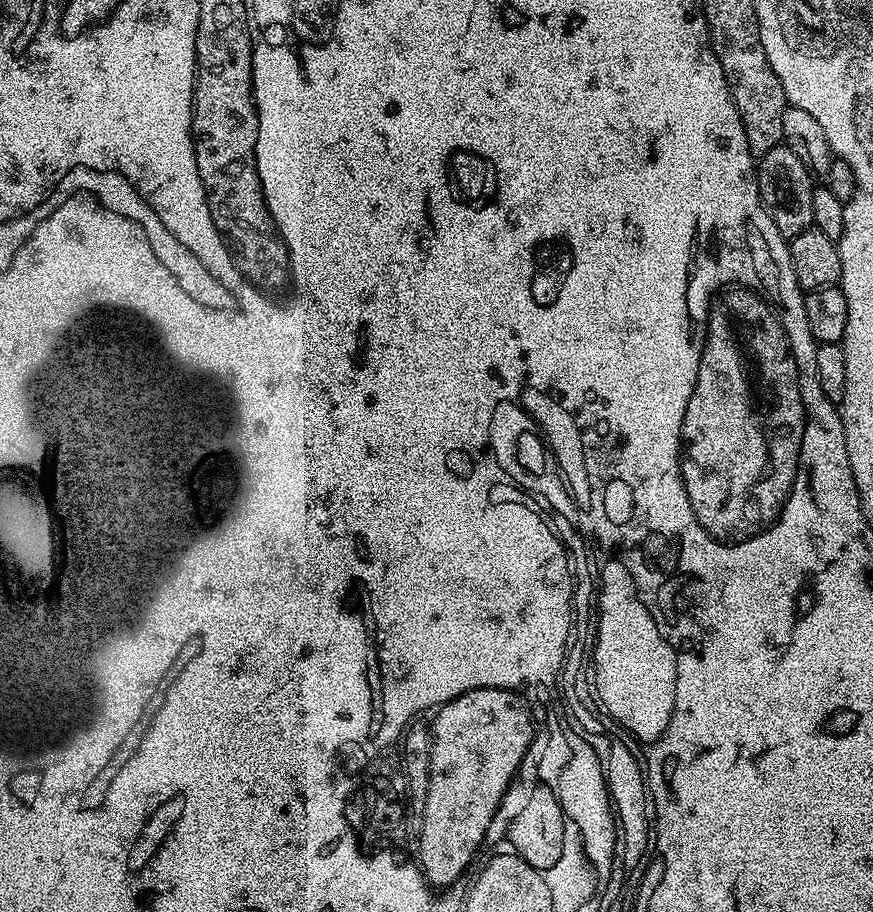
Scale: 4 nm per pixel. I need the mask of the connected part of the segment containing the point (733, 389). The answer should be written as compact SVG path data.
M732 286L713 303L708 314L698 378L694 382L690 402L686 402L686 414L682 418L680 477L684 479L684 489L690 498L694 518L698 518L702 530L706 530L707 540L712 540L716 548L744 548L744 544L752 544L752 540L764 540L764 536L772 536L772 532L780 528L780 520L784 520L788 504L792 504L792 492L800 488L800 468L804 468L804 460L808 460L808 424L812 420L812 412L808 412L808 400L804 400L804 368L799 368L799 364L800 356L796 356L796 344L792 344L792 328L788 328L788 324L782 324L772 305L760 293L753 292L750 288Z

